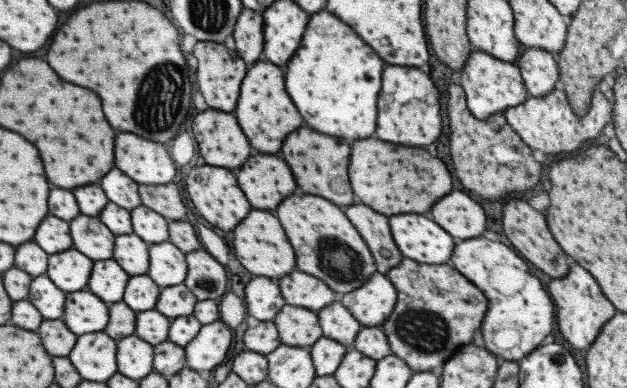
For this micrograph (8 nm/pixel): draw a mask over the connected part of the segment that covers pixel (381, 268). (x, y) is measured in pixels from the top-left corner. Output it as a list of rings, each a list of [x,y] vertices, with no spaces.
[[[365,204],[347,206],[343,214],[349,218],[349,222],[355,226],[355,230],[361,234],[367,248],[371,250],[377,272],[383,274],[389,268],[399,264],[401,254],[391,240],[391,232],[389,232],[385,216],[373,212]]]

